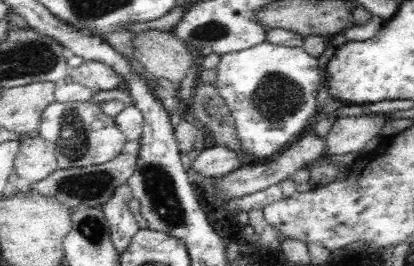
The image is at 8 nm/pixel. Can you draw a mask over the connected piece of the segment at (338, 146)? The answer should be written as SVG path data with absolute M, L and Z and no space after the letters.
M364 115L360 117L338 117L328 132L324 157L359 152L373 137L381 136L381 127L390 118L384 115Z

